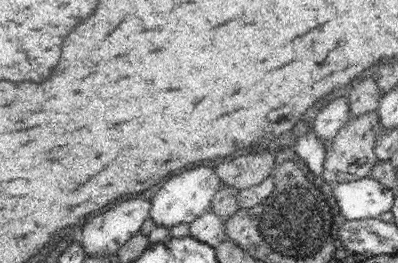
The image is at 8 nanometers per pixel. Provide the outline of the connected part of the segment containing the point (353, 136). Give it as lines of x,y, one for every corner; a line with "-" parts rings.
378,110
365,112
357,117
353,116
346,122
338,131
338,134
324,144
326,146
326,156
321,176
322,180
335,185
370,175
372,165
379,159
375,144
382,127

